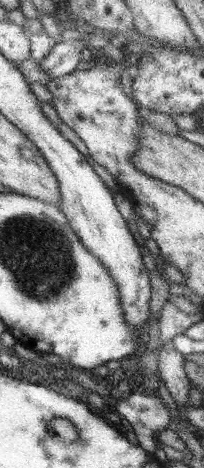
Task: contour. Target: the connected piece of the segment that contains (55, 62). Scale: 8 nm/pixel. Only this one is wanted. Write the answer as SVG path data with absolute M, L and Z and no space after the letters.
M68 40L56 44L43 60L40 67L47 73L48 78L64 77L77 73L76 67L80 63L81 51L86 42Z

